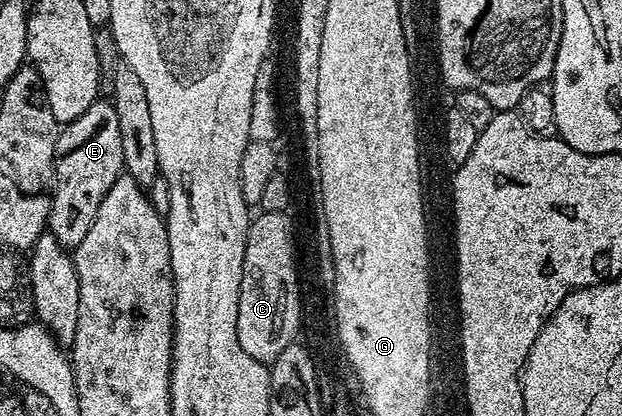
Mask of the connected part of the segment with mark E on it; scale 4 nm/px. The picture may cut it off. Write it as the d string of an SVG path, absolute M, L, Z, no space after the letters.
M97 99L83 115L78 115L78 119L63 126L56 138L56 182L50 188L52 206L46 229L63 249L74 251L78 243L86 239L86 231L90 231L90 223L94 223L98 207L102 207L102 199L106 199L106 191L114 187L123 173L118 111L114 111L111 100Z

